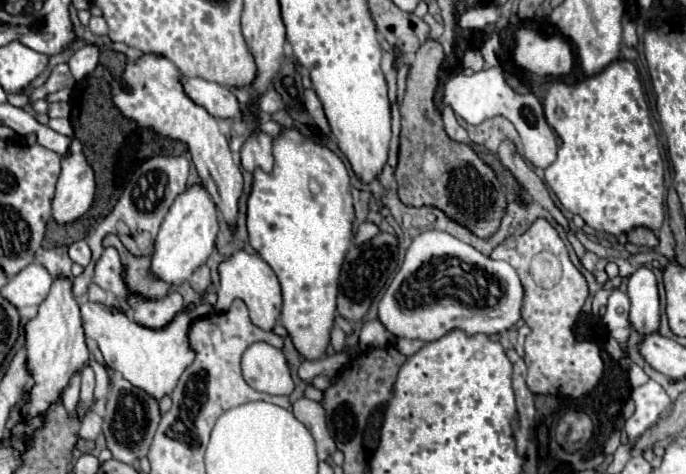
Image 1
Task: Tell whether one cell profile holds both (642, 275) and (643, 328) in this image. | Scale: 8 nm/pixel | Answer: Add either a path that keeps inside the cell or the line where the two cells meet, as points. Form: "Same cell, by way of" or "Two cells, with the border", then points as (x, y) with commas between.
Same cell, by way of (636, 287), (641, 328)

